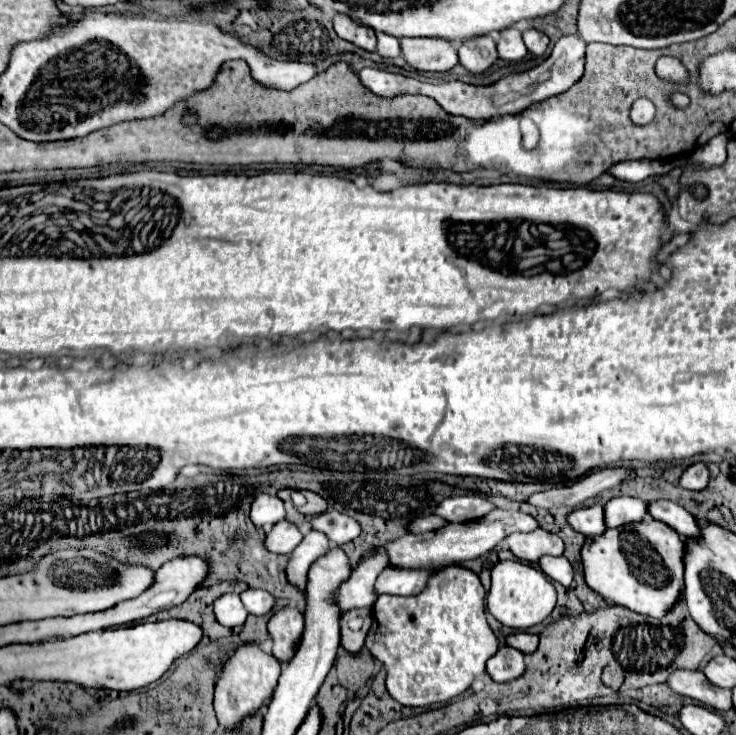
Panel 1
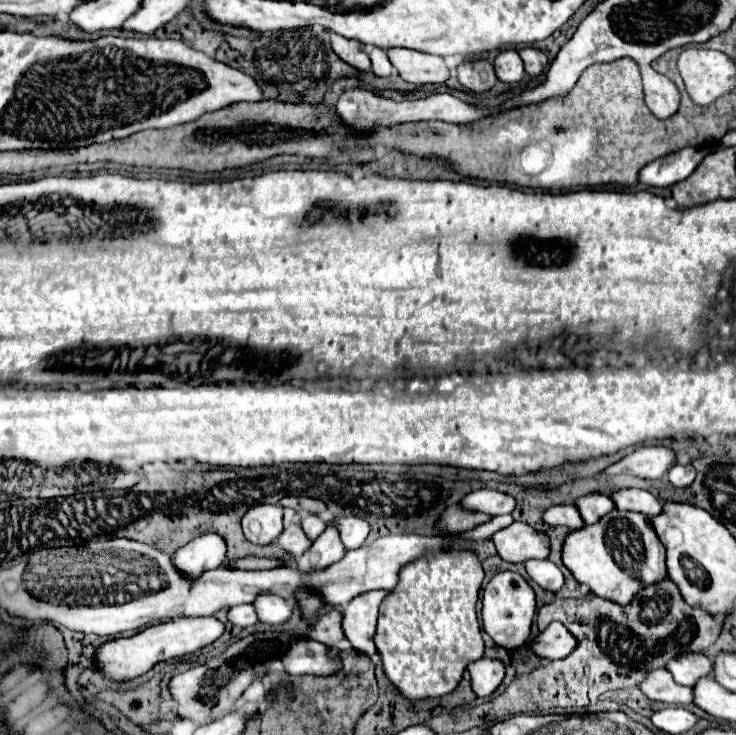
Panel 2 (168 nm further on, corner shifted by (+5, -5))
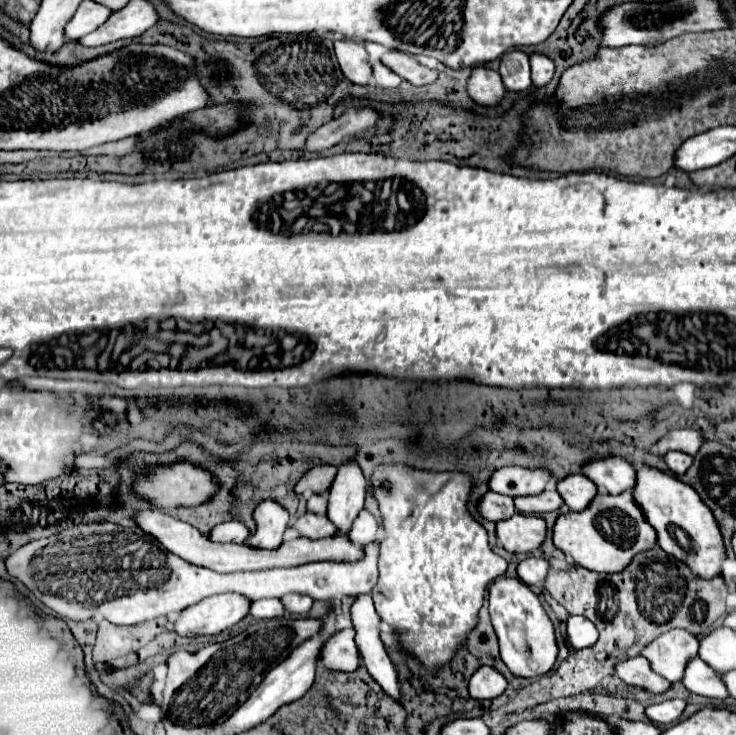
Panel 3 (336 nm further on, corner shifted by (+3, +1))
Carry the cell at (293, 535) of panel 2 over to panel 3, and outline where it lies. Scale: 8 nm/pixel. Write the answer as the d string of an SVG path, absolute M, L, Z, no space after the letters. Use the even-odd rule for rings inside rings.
M311 511L301 515L293 527L299 529L301 535L309 535L309 539L321 539L337 533L337 527L329 521L327 515L317 515Z

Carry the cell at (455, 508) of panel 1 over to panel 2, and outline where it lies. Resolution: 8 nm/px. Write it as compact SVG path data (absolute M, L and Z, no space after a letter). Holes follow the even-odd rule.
M473 491L469 495L465 495L461 499L461 507L465 511L473 511L473 513L485 513L485 515L503 515L503 513L511 513L515 507L515 499L505 495L505 493L497 493L497 491Z

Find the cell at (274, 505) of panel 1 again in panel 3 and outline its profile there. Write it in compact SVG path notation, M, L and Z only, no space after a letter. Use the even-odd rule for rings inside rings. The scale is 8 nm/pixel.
M263 501L255 509L257 531L249 537L249 545L255 549L277 549L287 529L289 513L275 501Z

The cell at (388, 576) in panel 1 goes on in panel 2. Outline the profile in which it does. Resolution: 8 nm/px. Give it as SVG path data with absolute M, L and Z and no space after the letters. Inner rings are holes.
M367 591L361 593L357 599L353 599L345 611L343 611L343 631L345 637L351 641L353 649L363 651L367 655L375 653L373 645L373 633L375 633L375 621L379 613L379 605L391 591Z

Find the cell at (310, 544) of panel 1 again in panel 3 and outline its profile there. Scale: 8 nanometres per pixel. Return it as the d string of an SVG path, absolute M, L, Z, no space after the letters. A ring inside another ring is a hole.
M313 493L307 499L307 509L315 513L325 513L327 511L327 493Z

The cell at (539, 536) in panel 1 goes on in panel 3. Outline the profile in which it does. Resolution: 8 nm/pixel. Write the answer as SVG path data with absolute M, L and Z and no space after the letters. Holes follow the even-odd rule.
M515 513L511 519L497 523L497 537L511 553L535 553L545 539L545 521Z

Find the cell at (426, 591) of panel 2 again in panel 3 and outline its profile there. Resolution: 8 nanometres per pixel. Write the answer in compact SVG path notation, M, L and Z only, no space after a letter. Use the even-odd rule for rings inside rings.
M385 463L373 469L369 485L371 495L379 505L385 531L379 547L379 581L373 589L375 609L383 621L395 627L405 651L413 653L427 669L439 669L453 659L467 633L475 629L485 591L497 577L505 575L507 561L493 553L485 527L475 521L467 509L473 491L473 479L467 473L439 473L413 469L401 463Z

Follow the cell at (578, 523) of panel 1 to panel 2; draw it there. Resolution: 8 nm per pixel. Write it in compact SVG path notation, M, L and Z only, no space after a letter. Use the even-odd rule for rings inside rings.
M575 505L551 507L551 509L545 511L543 521L549 523L549 525L565 525L569 529L581 529L585 525L583 517L581 517L581 513L579 513L579 509Z

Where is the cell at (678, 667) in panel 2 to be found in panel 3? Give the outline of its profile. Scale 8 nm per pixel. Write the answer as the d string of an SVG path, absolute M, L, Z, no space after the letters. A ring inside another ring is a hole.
M671 629L653 639L641 655L649 661L651 669L667 681L679 681L683 667L691 655L697 655L699 639L685 629Z

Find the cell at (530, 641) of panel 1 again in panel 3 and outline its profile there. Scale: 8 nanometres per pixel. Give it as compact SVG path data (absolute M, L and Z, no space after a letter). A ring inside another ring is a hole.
M569 617L569 621L567 621L567 633L569 633L569 643L575 649L591 647L599 639L597 627L589 619L585 619L585 617Z

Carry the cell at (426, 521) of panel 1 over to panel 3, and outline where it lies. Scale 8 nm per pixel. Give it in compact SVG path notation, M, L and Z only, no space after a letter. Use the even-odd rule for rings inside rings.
M485 493L485 497L479 503L479 509L483 513L483 517L487 521L501 521L501 519L509 519L515 513L515 505L513 505L513 497L509 495L499 495L499 493Z

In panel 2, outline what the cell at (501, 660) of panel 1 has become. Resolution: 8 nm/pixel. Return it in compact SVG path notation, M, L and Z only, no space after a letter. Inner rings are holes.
M483 657L469 665L469 673L477 697L489 697L501 685L505 677L505 665L499 659Z

